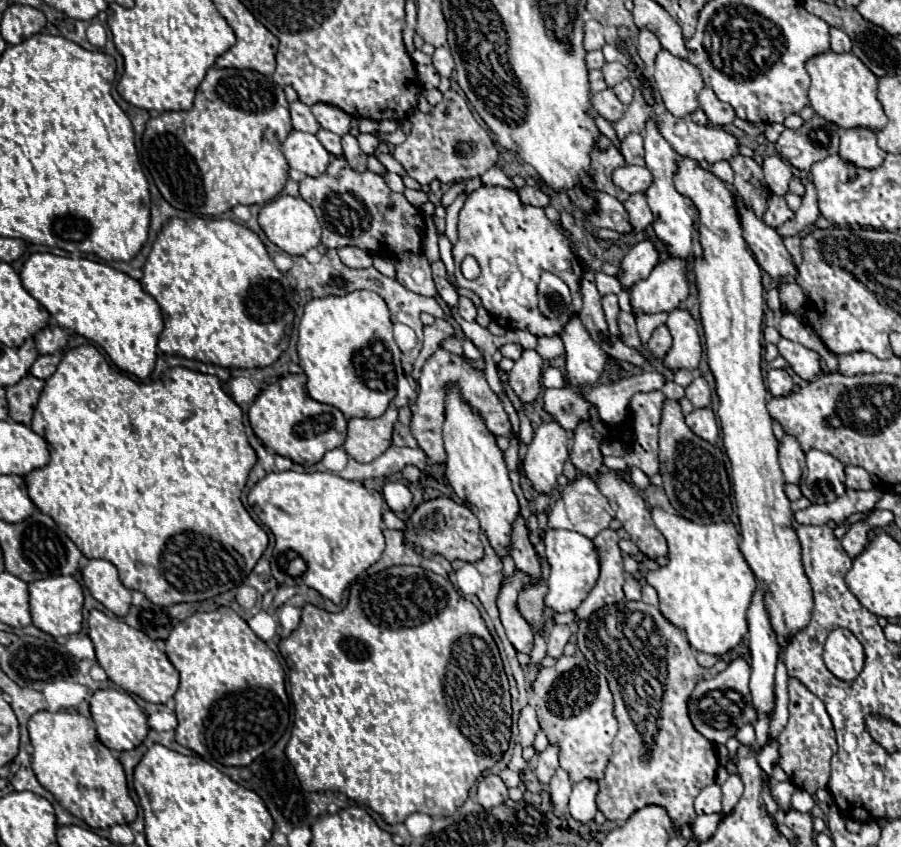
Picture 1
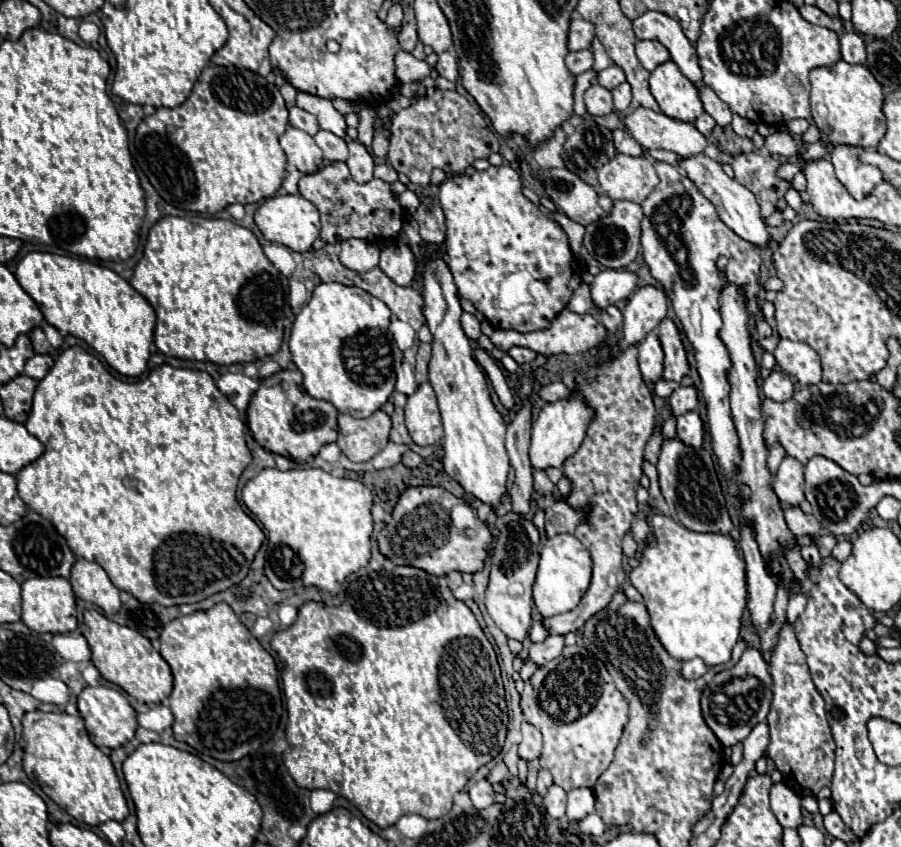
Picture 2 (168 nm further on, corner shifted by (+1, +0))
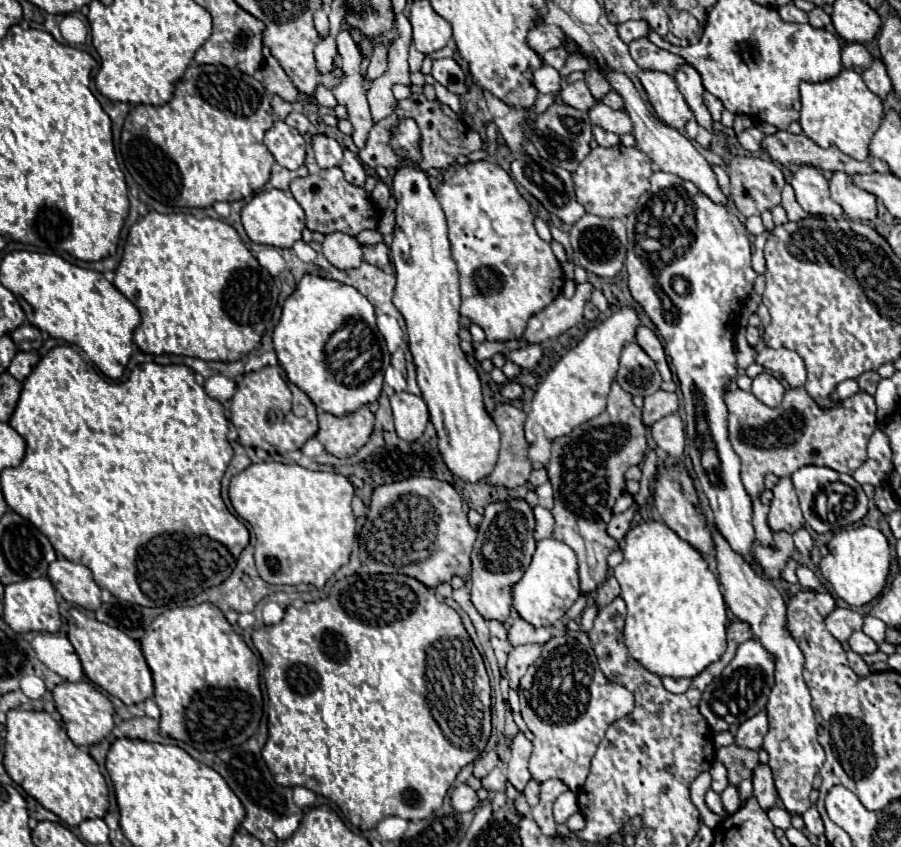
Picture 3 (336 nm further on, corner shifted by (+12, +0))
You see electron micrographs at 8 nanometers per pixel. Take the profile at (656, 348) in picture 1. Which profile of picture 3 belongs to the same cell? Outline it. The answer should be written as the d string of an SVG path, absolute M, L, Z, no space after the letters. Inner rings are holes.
M630 342L620 356L620 368L616 374L620 386L634 396L650 396L660 390L662 376L654 364L654 360L638 346L638 342Z

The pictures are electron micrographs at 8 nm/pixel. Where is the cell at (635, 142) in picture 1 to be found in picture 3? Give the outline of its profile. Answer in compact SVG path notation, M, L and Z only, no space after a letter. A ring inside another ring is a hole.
M594 126L594 128L592 128L592 134L594 134L594 138L596 138L596 142L598 142L600 146L606 146L606 148L610 148L610 146L616 146L616 144L620 144L620 138L618 138L616 134L612 134L612 132L606 132L606 130L602 130L600 126Z

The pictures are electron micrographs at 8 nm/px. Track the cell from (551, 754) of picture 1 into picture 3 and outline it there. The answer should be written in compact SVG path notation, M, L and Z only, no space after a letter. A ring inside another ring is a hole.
M530 780L528 786L524 788L524 796L526 796L526 800L528 800L530 806L538 804L538 794L540 794L540 784L534 782L534 780Z

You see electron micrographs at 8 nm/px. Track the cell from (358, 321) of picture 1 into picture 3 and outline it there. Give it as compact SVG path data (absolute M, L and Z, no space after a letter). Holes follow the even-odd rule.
M306 274L300 280L296 292L286 300L282 318L274 328L272 338L276 356L288 380L304 390L316 408L322 408L334 416L346 416L378 400L384 384L384 338L376 328L374 306L356 288L336 280L324 280L320 276Z

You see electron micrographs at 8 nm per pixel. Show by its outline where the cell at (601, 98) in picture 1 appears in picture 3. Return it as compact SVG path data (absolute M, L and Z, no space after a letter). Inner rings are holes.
M578 80L578 82L572 82L572 84L564 84L562 90L560 90L560 98L564 100L564 104L576 108L576 110L582 110L582 112L588 112L596 100L594 96L590 94L588 86L584 80Z

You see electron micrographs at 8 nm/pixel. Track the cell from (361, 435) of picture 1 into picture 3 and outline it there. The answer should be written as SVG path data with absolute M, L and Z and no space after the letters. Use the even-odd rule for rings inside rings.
M358 408L354 414L348 414L344 418L320 412L318 422L318 442L332 456L346 460L354 456L370 440L374 428L374 414L368 408Z

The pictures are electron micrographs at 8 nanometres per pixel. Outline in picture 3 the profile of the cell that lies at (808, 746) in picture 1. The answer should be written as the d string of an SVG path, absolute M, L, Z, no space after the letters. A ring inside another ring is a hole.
M714 532L716 544L716 560L718 560L718 578L722 584L722 594L728 608L750 626L752 638L758 640L772 656L776 664L774 672L774 686L766 702L766 716L770 722L770 730L764 736L762 748L770 756L770 768L774 774L774 784L778 788L780 800L784 802L788 812L802 814L810 808L810 792L812 780L820 772L824 764L824 750L816 740L816 722L812 710L812 696L808 686L802 678L804 670L804 656L788 632L786 620L786 604L780 592L764 578L756 576L752 568L730 550L728 542L722 538L720 532Z

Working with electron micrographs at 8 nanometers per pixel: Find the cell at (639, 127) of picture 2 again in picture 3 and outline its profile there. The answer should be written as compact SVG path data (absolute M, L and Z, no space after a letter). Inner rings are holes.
M598 102L594 108L590 108L588 114L590 114L592 124L596 124L608 132L614 132L618 136L634 132L632 118L624 110L612 110L612 108L604 106L602 102Z

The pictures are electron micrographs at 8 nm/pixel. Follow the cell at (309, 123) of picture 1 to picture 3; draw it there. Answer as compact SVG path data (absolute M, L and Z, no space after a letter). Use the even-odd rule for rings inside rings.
M290 112L284 122L286 122L288 126L296 128L300 134L306 134L308 128L310 128L310 122L308 122L308 118L306 118L302 112Z

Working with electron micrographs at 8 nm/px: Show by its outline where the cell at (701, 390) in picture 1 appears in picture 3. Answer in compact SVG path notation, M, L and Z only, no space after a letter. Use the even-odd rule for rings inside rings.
M658 390L650 396L644 398L644 408L642 408L642 418L646 426L652 426L654 422L658 422L664 416L676 414L678 412L678 396L676 392L664 392Z

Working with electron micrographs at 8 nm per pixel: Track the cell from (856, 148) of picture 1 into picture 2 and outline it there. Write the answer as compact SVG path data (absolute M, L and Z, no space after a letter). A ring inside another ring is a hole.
M835 146L831 154L831 162L835 166L837 180L847 188L847 192L861 200L873 192L873 186L883 182L881 172L875 166L867 166L859 162L859 148L855 146Z

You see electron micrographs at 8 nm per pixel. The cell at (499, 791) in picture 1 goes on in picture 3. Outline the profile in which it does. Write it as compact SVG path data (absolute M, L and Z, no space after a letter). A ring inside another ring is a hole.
M460 784L460 786L454 788L454 792L452 792L452 806L458 812L470 812L478 804L480 804L480 800L476 796L476 790L472 790L468 784Z

